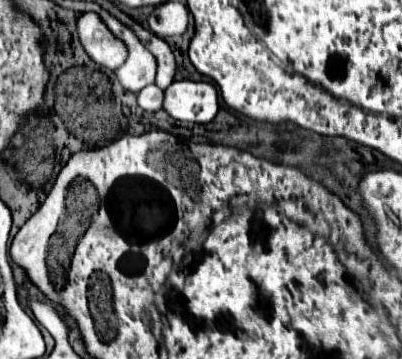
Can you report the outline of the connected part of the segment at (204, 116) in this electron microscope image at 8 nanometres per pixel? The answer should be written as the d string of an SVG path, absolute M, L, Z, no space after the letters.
M175 81L165 89L163 109L179 121L209 123L219 109L217 89L205 81Z

